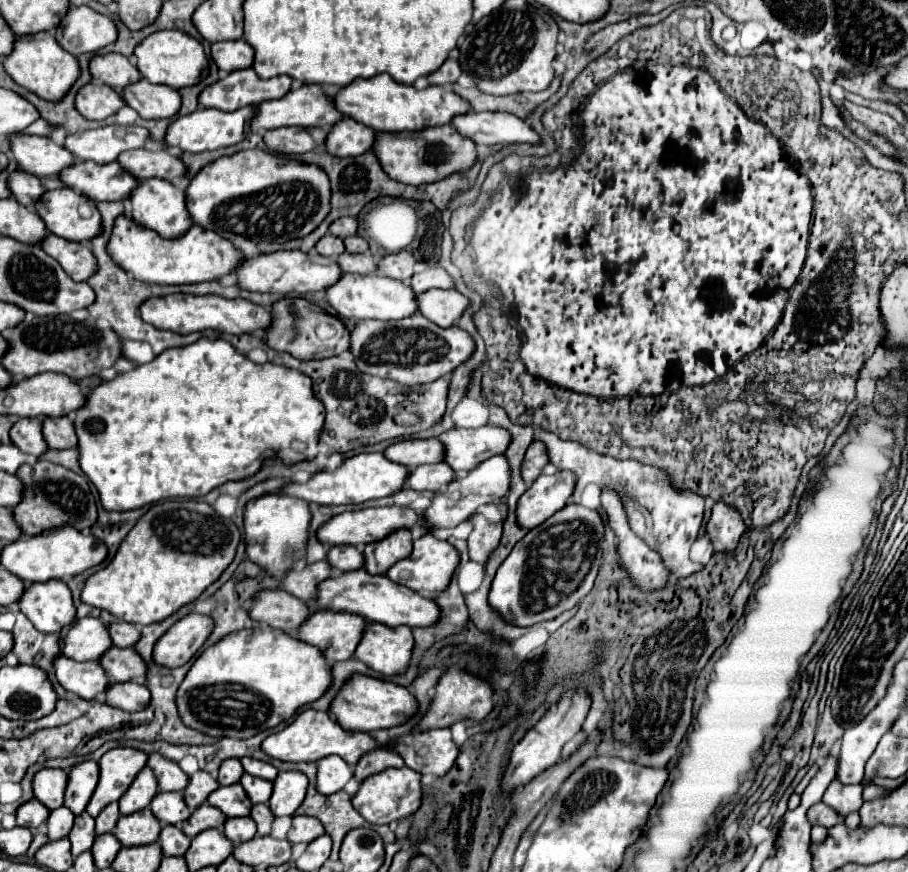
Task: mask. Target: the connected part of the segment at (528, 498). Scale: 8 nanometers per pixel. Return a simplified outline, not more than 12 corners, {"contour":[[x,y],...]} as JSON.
{"contour":[[568,472],[538,476],[520,496],[516,522],[532,530],[566,506]]}

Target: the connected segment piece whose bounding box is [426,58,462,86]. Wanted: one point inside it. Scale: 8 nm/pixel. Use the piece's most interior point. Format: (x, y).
(448, 73)

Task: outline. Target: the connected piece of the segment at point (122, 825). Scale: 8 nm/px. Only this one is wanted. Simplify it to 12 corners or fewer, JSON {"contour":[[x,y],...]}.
{"contour":[[148,808],[120,816],[114,836],[122,846],[156,842],[160,822]]}

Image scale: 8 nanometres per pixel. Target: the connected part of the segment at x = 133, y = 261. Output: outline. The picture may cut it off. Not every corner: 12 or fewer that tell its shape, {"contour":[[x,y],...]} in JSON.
{"contour":[[124,214],[106,252],[150,284],[194,284],[244,258],[196,224],[162,238]]}

